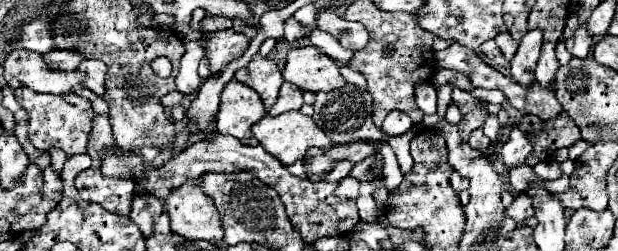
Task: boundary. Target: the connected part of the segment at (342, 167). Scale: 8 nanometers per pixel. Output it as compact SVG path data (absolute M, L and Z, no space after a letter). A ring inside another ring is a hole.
M345 159L335 161L335 163L333 163L333 171L331 171L325 179L329 179L329 181L341 181L343 177L347 177L347 175L351 173L351 169L353 169L353 163L349 163L349 161L345 161Z

